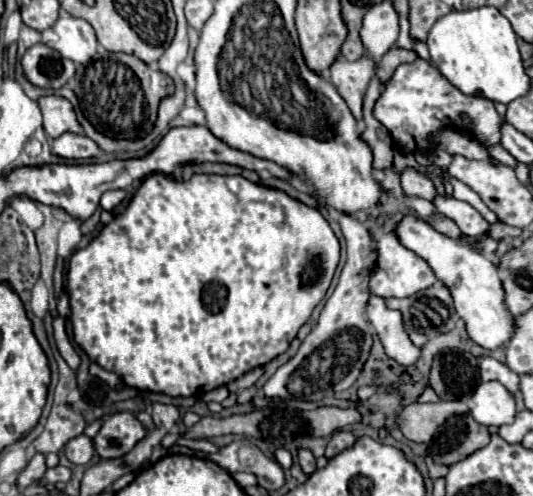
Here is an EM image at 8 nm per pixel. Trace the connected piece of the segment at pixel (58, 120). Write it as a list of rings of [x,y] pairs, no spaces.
[[[41,96],[37,102],[43,112],[43,130],[51,140],[59,138],[65,132],[83,132],[75,118],[71,102],[63,96]]]

